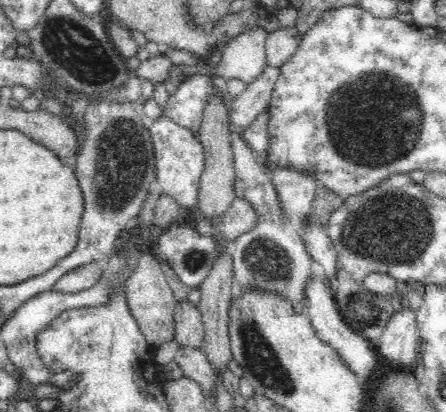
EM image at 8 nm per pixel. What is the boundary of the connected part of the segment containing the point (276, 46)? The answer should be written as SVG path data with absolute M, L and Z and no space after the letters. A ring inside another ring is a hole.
M295 26L276 29L276 31L268 33L265 41L267 65L276 68L284 65L284 62L288 61L293 53L296 53L302 36Z

